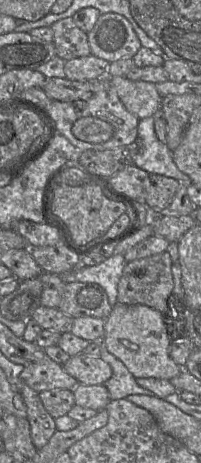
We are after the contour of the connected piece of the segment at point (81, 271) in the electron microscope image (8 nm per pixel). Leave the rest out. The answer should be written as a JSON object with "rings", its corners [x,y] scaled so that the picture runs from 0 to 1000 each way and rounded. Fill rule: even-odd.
{"rings":[[[567,549],[473,575],[388,575],[368,583],[299,592],[318,609],[443,609],[498,616],[537,639],[552,661],[587,648],[587,611],[632,564],[612,549]]]}

